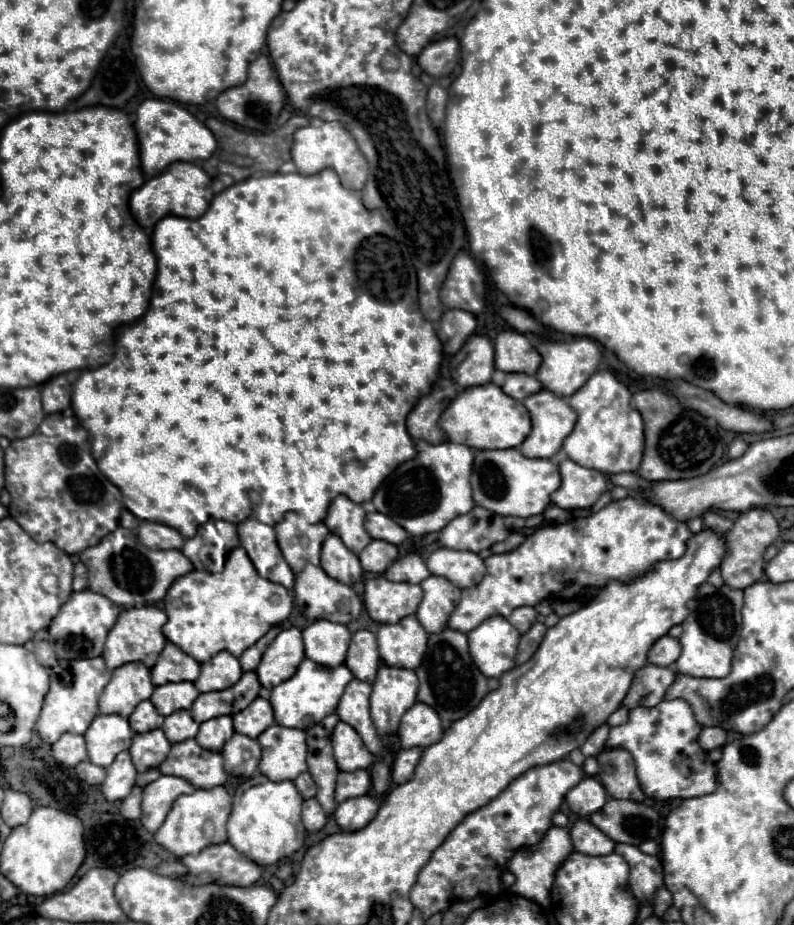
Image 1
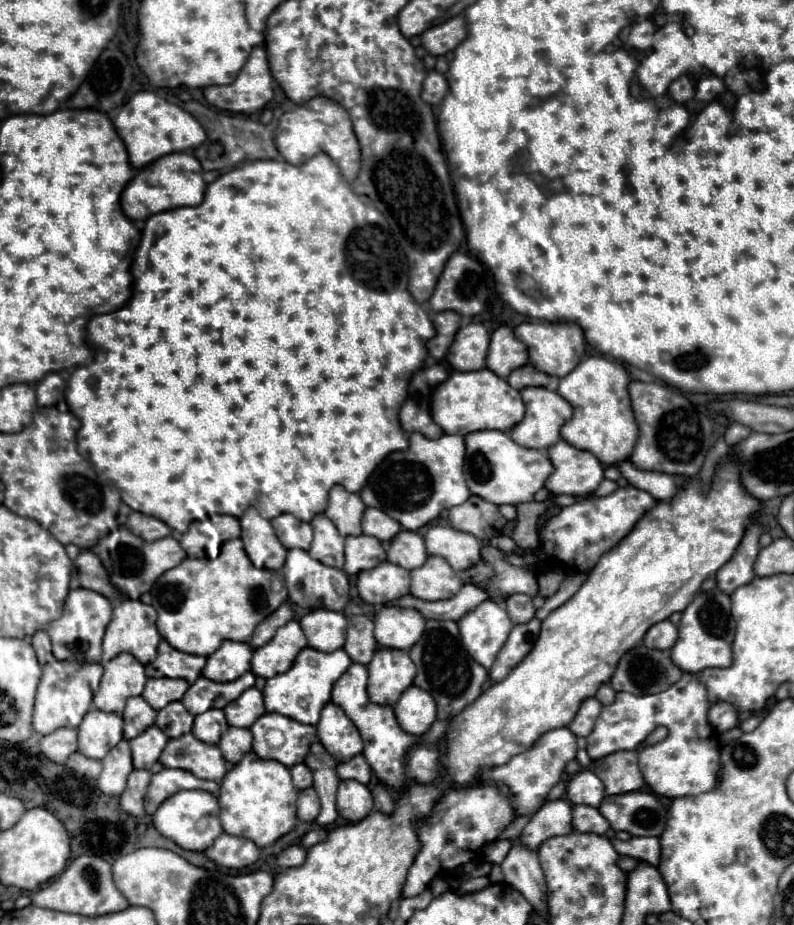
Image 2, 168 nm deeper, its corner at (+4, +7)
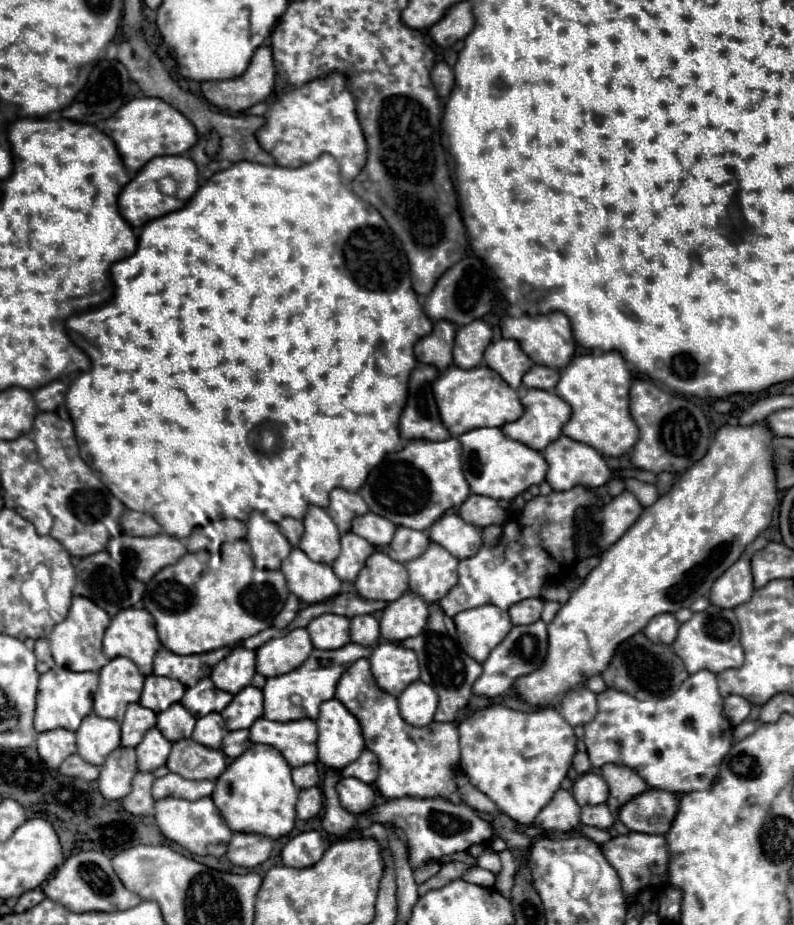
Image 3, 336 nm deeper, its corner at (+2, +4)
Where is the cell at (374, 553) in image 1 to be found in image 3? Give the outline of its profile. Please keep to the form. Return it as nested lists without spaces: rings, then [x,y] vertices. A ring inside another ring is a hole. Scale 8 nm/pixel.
[[[346,532],[342,536],[342,552],[332,562],[332,570],[342,582],[354,582],[362,564],[366,562],[366,556],[370,556],[370,552],[374,552],[374,546],[368,540],[352,532]]]

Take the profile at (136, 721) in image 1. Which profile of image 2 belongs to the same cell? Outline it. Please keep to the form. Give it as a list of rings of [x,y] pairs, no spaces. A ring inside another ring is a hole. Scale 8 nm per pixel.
[[[130,697],[124,709],[124,739],[140,735],[154,721],[156,721],[156,711],[142,697]]]

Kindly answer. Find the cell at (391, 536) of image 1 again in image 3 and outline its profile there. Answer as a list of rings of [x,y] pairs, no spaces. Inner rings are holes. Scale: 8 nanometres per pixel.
[[[366,512],[362,516],[356,516],[352,520],[352,532],[366,538],[372,546],[386,546],[390,544],[392,536],[394,536],[394,524],[390,524],[390,520],[374,514],[374,512]]]

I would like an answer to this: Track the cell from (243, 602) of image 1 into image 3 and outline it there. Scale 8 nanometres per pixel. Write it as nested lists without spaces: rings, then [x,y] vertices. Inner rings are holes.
[[[246,540],[226,542],[226,550],[218,550],[216,558],[208,550],[188,552],[176,564],[162,568],[148,584],[144,592],[144,608],[154,616],[158,638],[164,648],[174,654],[202,654],[226,644],[238,644],[238,640],[250,638],[260,630],[272,626],[272,620],[282,610],[288,588],[280,570],[256,570],[252,562],[252,548]]]

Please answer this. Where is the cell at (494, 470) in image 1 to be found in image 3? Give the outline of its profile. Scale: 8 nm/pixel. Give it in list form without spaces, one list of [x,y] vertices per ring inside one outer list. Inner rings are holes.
[[[476,428],[458,436],[462,444],[462,468],[474,494],[490,496],[494,500],[512,500],[532,484],[540,484],[546,478],[546,460],[542,454],[510,440],[500,428]]]

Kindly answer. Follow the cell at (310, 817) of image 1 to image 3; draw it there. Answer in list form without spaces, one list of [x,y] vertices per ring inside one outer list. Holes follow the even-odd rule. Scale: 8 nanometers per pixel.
[[[306,788],[300,790],[298,804],[296,804],[296,814],[300,820],[310,820],[314,818],[322,808],[322,792],[320,788]]]

